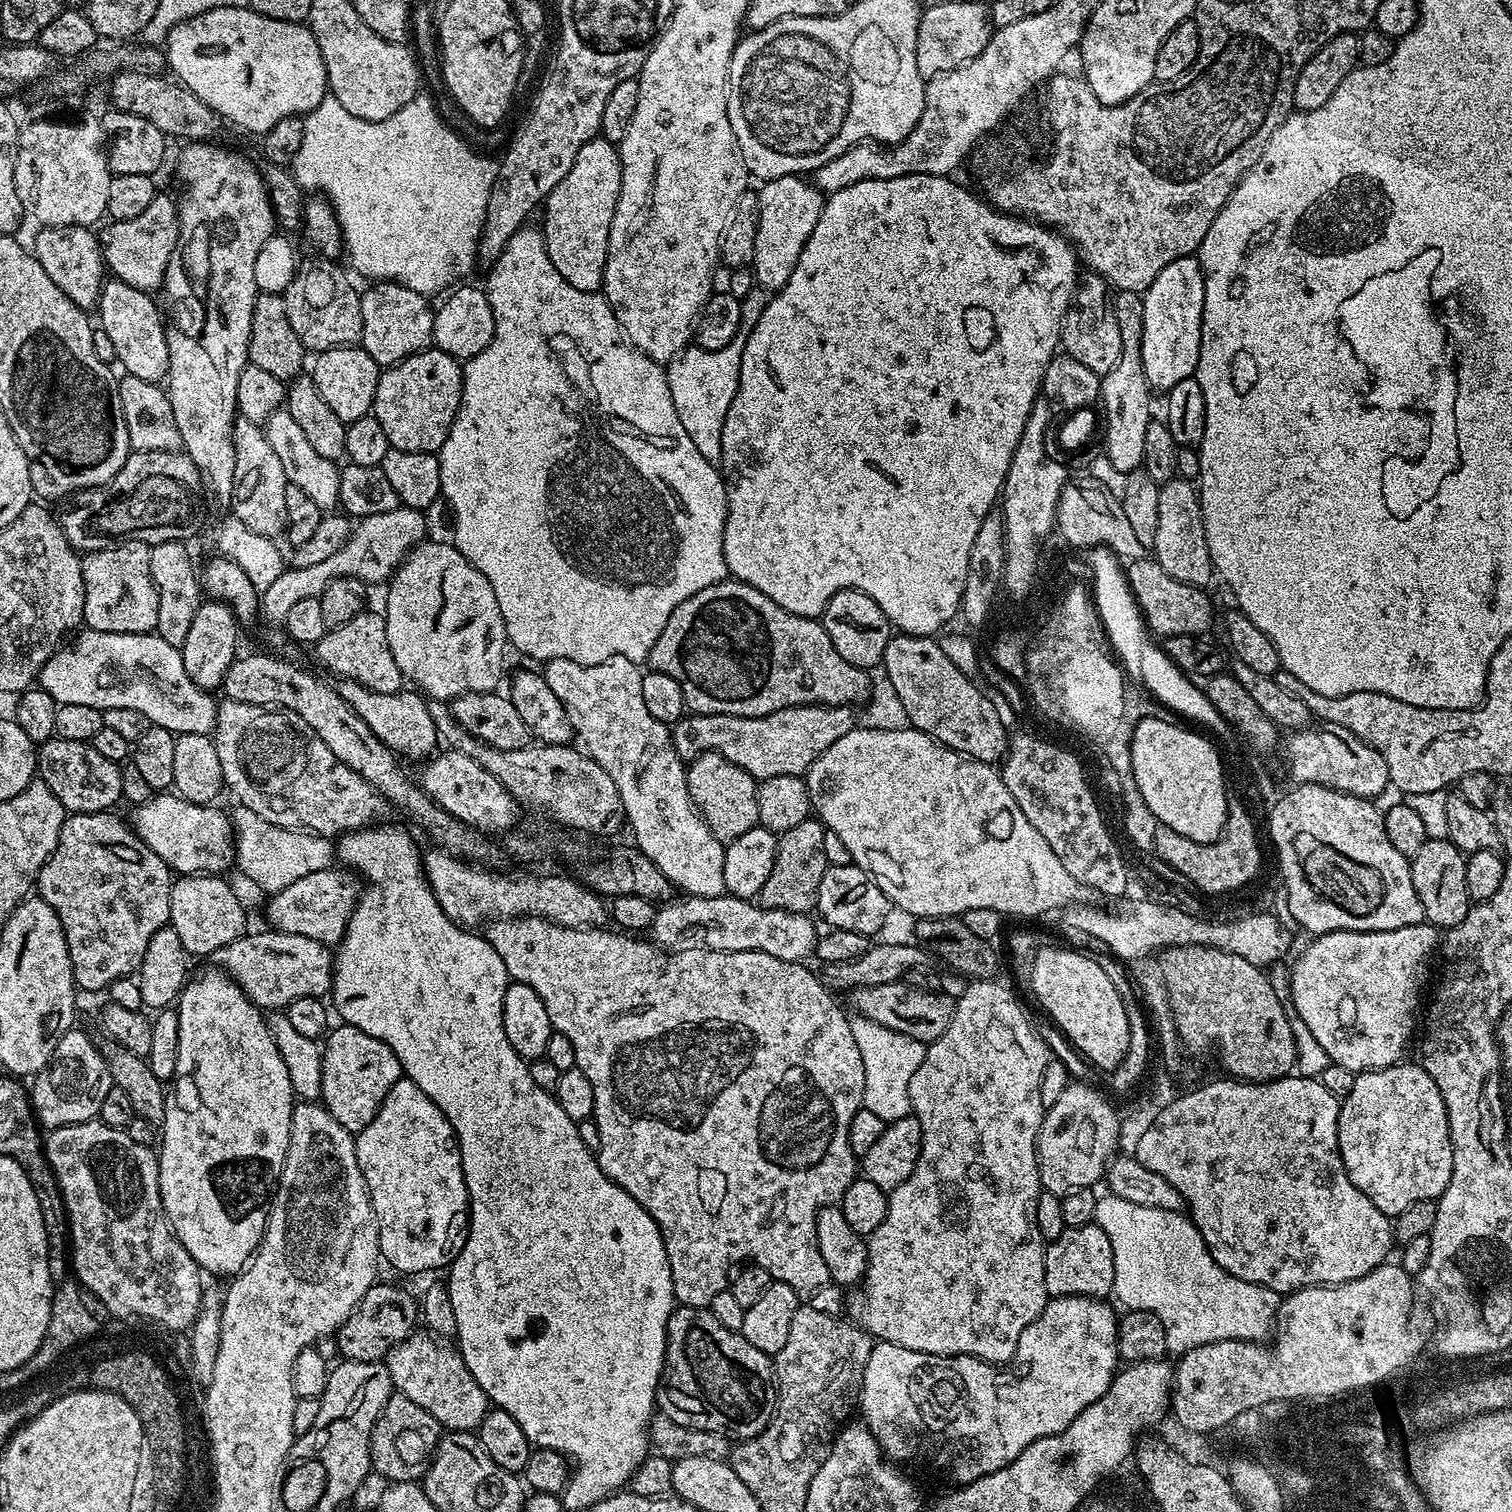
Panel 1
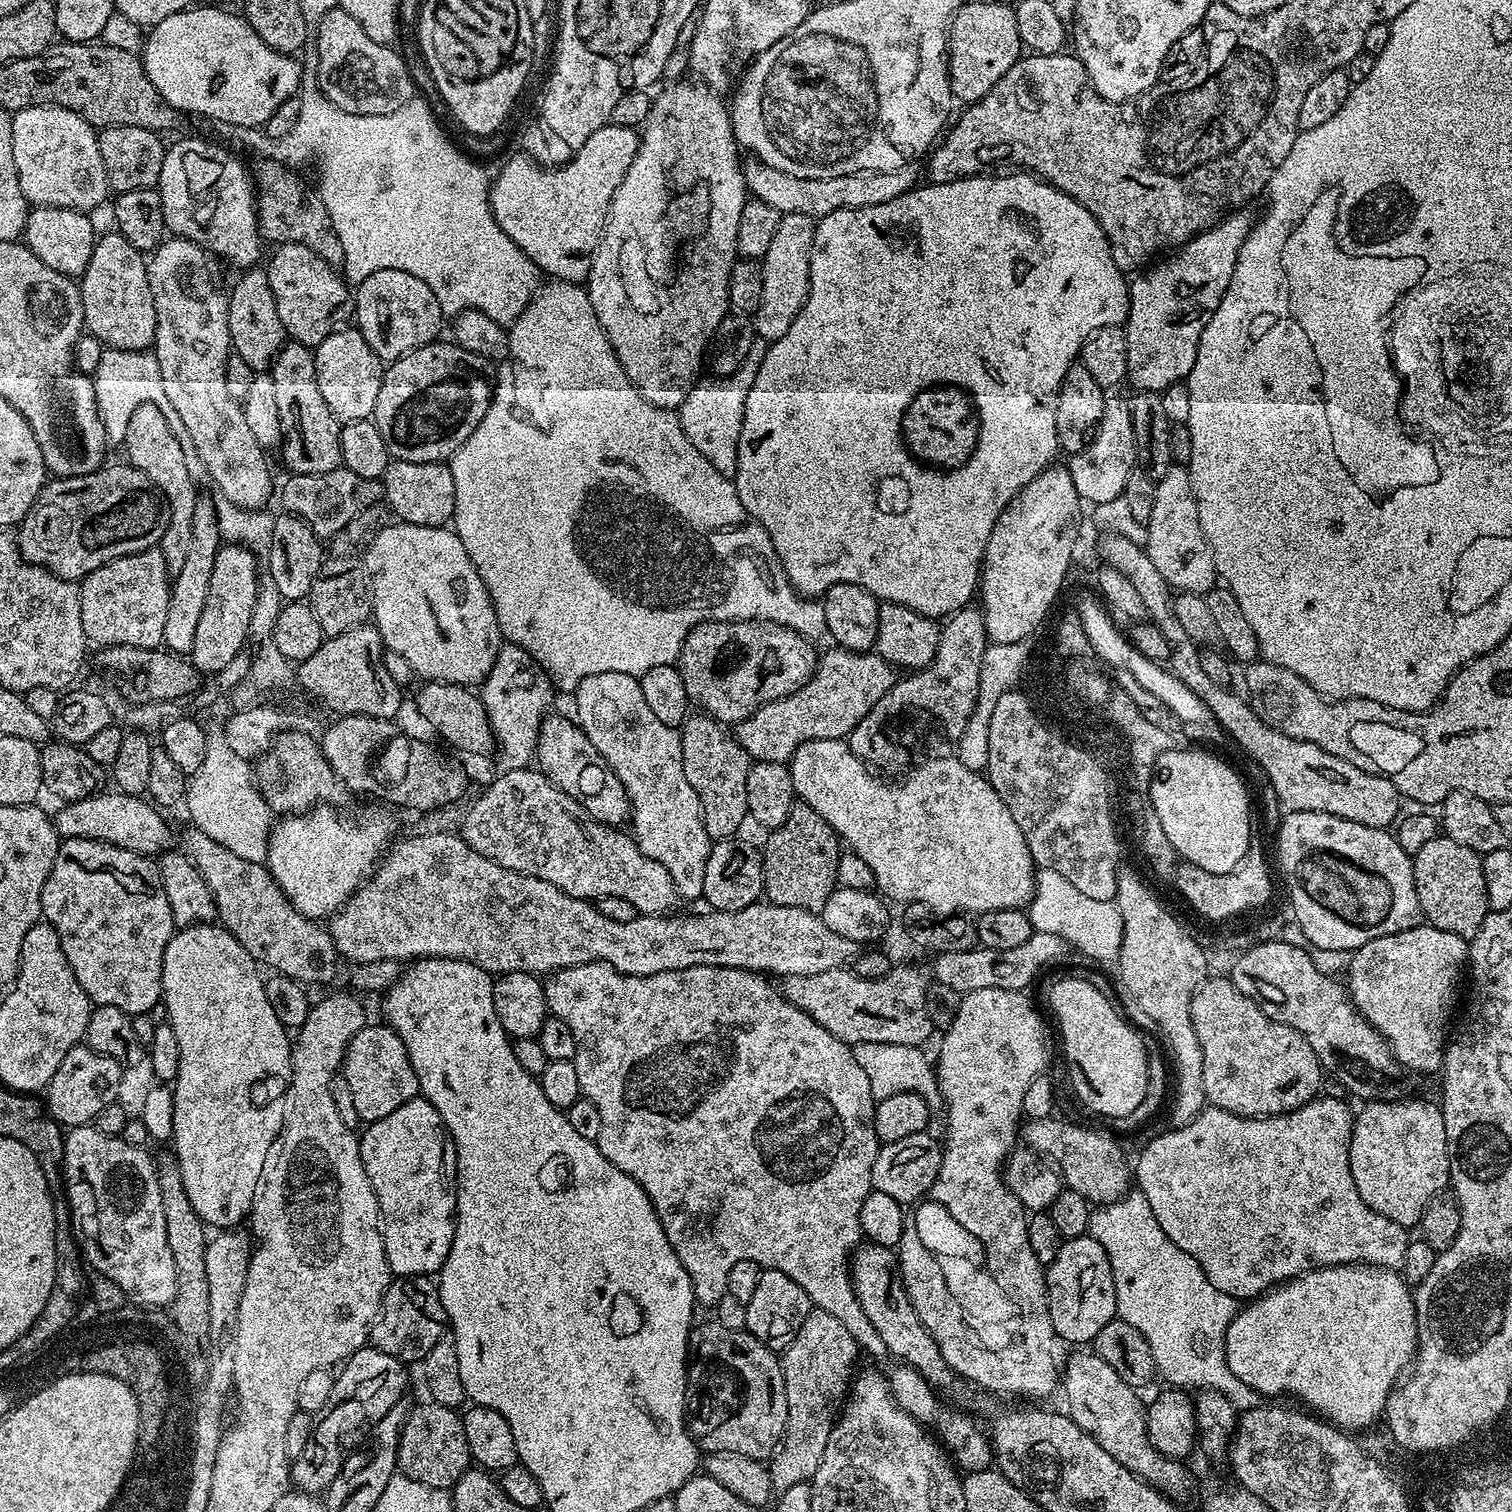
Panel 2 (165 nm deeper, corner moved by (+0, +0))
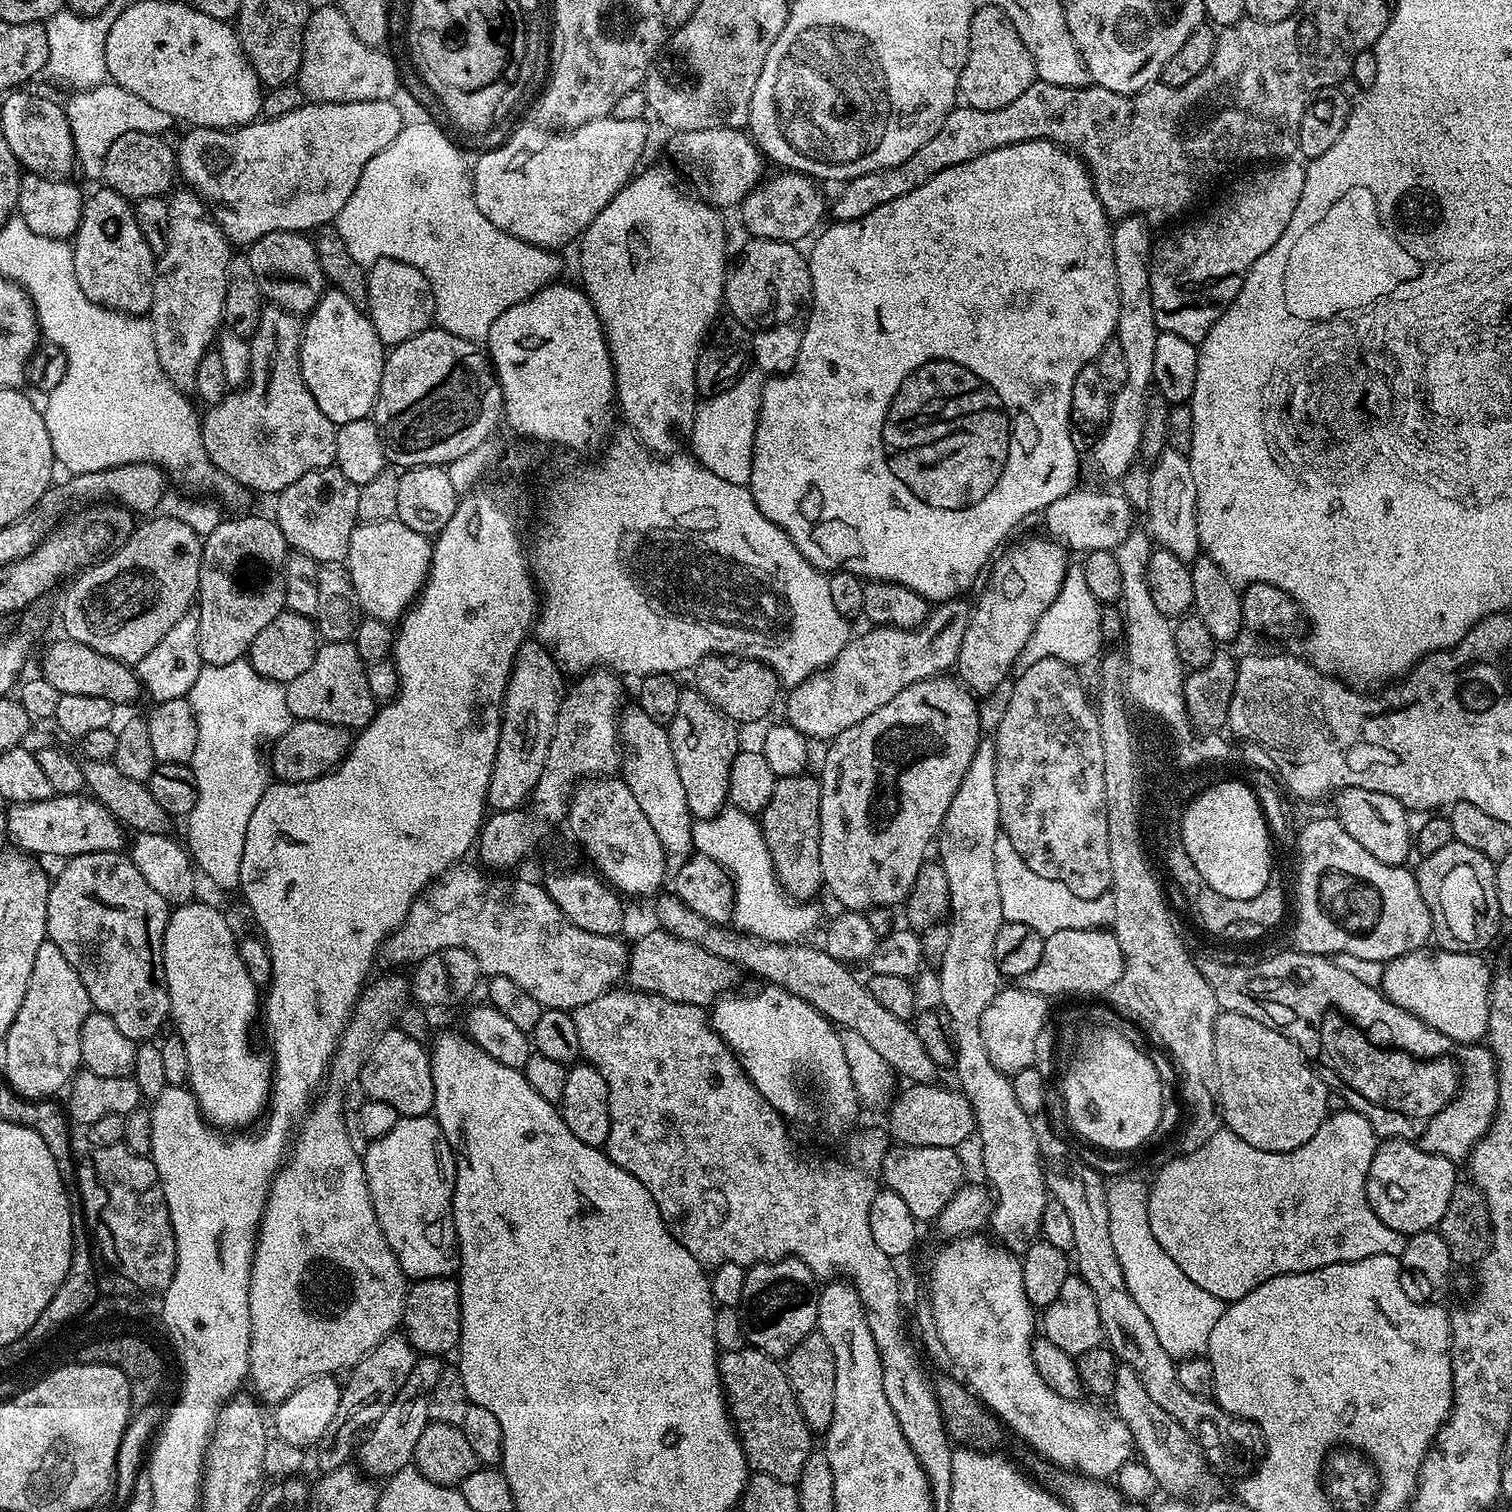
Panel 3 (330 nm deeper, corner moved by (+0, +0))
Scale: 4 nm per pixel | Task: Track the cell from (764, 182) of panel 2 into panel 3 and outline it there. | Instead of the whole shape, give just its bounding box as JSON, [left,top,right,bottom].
[675,128,766,210]

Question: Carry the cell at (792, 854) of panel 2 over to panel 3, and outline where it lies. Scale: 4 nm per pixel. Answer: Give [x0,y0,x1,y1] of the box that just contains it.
[758,775,824,902]

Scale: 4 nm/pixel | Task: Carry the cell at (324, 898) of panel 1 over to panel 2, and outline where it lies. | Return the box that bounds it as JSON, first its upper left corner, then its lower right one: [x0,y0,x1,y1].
[327,832,862,978]

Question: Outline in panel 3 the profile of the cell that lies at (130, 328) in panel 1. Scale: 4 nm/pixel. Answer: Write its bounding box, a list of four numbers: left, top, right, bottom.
[72,188,157,316]

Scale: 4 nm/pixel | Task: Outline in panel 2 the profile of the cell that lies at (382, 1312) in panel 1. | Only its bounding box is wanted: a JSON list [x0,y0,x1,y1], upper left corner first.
[370,1276,446,1362]

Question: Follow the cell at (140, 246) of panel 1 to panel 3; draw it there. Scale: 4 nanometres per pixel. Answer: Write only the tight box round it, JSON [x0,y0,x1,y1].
[176,99,406,246]

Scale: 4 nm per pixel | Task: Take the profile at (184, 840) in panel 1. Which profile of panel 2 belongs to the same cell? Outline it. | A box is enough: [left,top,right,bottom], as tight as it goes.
[54,790,174,858]

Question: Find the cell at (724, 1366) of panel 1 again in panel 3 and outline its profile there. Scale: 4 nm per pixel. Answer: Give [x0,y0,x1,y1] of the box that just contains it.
[720,1346,814,1485]

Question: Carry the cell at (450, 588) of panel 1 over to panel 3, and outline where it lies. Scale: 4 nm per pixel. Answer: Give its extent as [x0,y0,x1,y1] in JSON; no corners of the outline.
[346,519,432,622]

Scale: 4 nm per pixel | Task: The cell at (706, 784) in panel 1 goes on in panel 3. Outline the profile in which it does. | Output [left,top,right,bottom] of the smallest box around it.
[666,686,742,820]

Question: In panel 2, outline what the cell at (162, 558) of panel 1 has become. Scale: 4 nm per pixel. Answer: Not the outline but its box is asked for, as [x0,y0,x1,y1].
[122,402,198,577]

